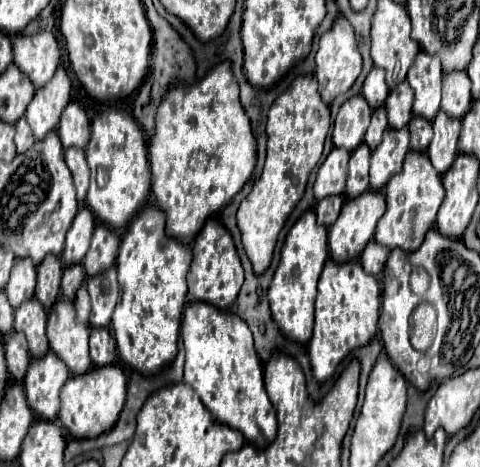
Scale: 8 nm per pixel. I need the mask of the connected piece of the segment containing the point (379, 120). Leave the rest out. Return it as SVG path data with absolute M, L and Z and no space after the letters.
M376 108L374 114L372 114L372 122L370 122L368 130L366 130L366 138L364 138L364 142L370 146L370 150L376 150L378 142L382 140L384 130L388 130L386 110L384 108Z

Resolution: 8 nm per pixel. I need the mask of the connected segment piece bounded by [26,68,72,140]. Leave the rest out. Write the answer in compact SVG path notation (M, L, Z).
M58 68L54 78L42 86L42 90L36 90L26 110L26 120L36 140L42 140L50 130L58 128L60 114L70 102L70 88L70 78L66 76L64 68Z

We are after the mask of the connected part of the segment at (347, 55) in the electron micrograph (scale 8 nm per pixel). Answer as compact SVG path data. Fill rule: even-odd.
M340 16L334 22L332 30L328 30L320 38L320 50L316 54L316 72L314 72L314 76L320 84L318 92L320 92L322 100L326 104L330 104L334 96L346 92L354 84L354 80L358 78L360 70L362 70L362 56L358 52L358 42L356 42L356 36L354 36L354 28L350 26L350 22L344 16Z

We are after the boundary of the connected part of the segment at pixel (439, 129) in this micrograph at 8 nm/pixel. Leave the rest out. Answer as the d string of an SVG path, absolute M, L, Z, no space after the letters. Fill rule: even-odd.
M438 112L438 116L432 122L434 138L428 146L428 158L432 166L444 174L454 158L458 156L458 136L460 136L460 120L450 118L446 112Z

